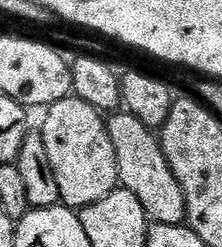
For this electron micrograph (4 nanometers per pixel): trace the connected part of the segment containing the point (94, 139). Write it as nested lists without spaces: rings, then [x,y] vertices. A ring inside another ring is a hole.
[[[70,95],[51,104],[43,116],[44,125],[39,125],[38,131],[42,142],[46,142],[50,167],[58,182],[60,204],[79,210],[106,198],[106,194],[119,185],[120,175],[114,142],[110,142],[108,126],[101,111],[82,98]]]

